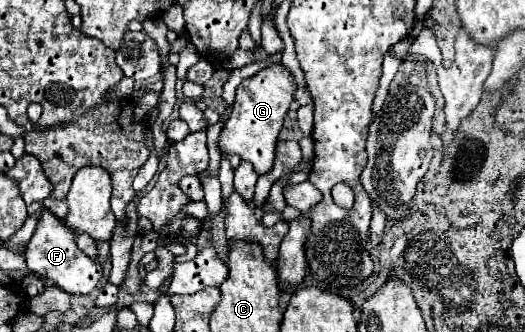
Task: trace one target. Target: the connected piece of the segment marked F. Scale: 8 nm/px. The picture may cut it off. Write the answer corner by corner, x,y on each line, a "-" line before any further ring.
31,203
27,207
29,213
37,213
41,211
41,219
37,225
35,235
31,237
31,241
25,247
25,261
29,271
51,279
51,283
55,283
57,287
61,287
63,291
71,293
71,295
87,295
91,293
101,275
103,269
99,263
95,263
93,259
89,259
75,243
75,237
69,233
69,229
65,229
65,225
61,223
61,219
57,219
53,213
49,213
49,209
45,209
41,203

